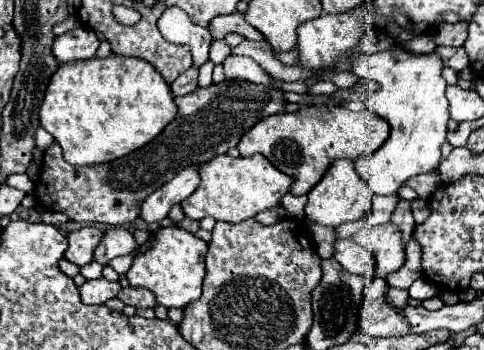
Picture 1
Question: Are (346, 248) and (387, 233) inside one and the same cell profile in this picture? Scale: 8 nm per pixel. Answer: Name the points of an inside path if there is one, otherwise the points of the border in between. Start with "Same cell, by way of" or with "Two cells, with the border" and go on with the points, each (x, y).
Two cells, with the border (354, 238), (361, 245), (363, 245), (364, 248), (369, 249), (369, 251), (371, 251), (372, 253), (372, 256), (374, 256), (376, 261), (376, 277)

